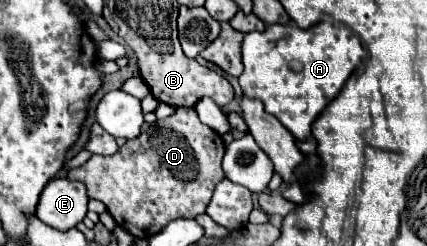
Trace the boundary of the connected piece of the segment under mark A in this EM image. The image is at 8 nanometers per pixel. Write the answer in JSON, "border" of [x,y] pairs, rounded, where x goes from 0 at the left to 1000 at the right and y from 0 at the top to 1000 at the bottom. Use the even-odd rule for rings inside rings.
{"border":[[[747,89],[719,122],[691,98],[639,98],[616,130],[578,130],[564,171],[564,244],[569,293],[560,341],[583,398],[602,398],[621,423],[621,447],[639,463],[696,569],[719,569],[728,553],[728,504],[742,463],[789,390],[822,293],[850,244],[850,187],[836,154],[813,146],[803,122],[770,89]]]}

